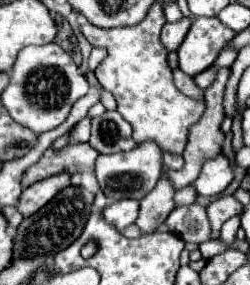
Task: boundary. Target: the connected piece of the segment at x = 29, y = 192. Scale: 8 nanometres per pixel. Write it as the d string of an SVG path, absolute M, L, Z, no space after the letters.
M57 174L53 178L39 180L33 186L23 190L17 210L27 218L27 216L35 214L39 208L43 208L65 186L69 186L69 174Z

